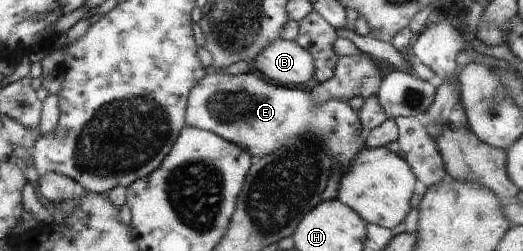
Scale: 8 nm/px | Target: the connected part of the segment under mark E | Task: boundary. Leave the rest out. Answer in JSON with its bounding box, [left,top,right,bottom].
[185,72,365,173]

